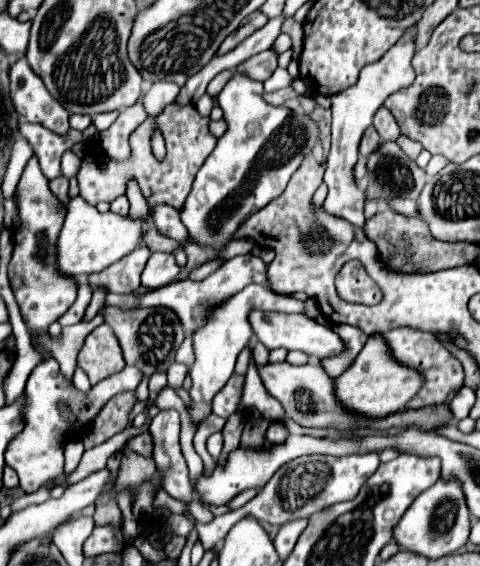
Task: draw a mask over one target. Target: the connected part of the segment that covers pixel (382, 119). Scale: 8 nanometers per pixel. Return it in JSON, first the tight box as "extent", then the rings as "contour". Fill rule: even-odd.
{"extent":[372,106,400,142],"contour":[[[384,106],[376,112],[372,126],[376,128],[376,132],[380,134],[382,140],[392,140],[392,142],[394,142],[394,140],[400,136],[400,128],[398,128],[394,116],[392,116]]]}

